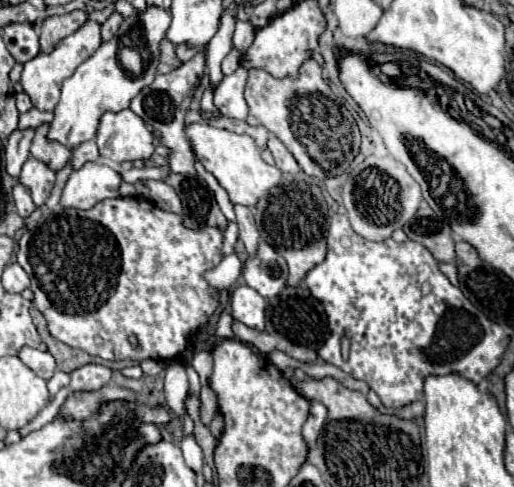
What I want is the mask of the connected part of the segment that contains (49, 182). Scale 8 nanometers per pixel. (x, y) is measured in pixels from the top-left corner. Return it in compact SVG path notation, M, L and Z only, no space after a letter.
M31 157L23 165L19 181L31 191L31 197L33 197L35 205L43 205L43 201L49 197L49 193L53 189L55 171L51 167L47 167L43 161Z

